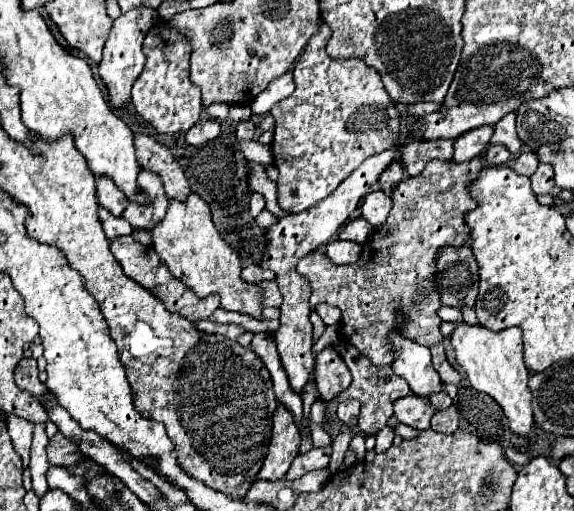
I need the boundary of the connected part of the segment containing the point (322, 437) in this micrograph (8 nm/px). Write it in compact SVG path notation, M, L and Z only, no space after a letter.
M309 423L309 427L312 435L313 447L325 447L332 443L332 439L329 434L323 429L322 426L317 424Z

